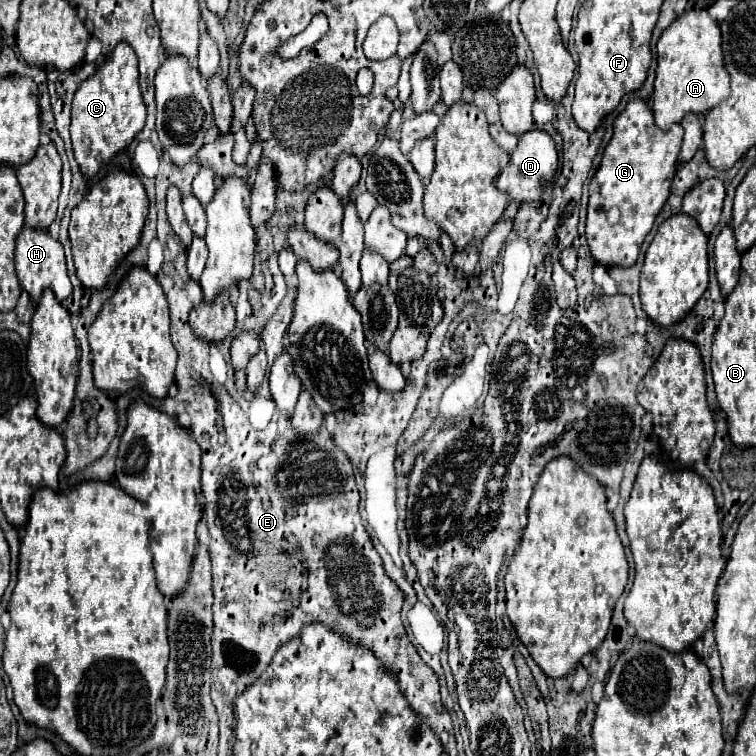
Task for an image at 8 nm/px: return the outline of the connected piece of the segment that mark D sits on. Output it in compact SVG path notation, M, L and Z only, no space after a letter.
M534 127L530 133L526 133L526 137L518 139L518 147L510 155L508 167L498 177L498 189L504 191L508 195L508 199L516 201L518 205L538 201L538 199L542 199L546 185L554 179L556 167L558 167L558 153L556 153L556 145L554 145L552 137L546 135L542 129Z

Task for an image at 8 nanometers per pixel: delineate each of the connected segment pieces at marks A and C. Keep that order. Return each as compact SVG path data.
M690 9L682 13L668 29L662 31L656 51L658 69L652 111L658 127L666 129L672 123L680 123L686 113L706 113L730 95L730 77L724 67L720 25L706 9Z
M120 41L98 71L80 83L72 101L72 147L74 157L88 177L98 173L98 169L108 163L120 149L128 147L136 133L144 127L146 105L138 87L138 59L134 49Z

